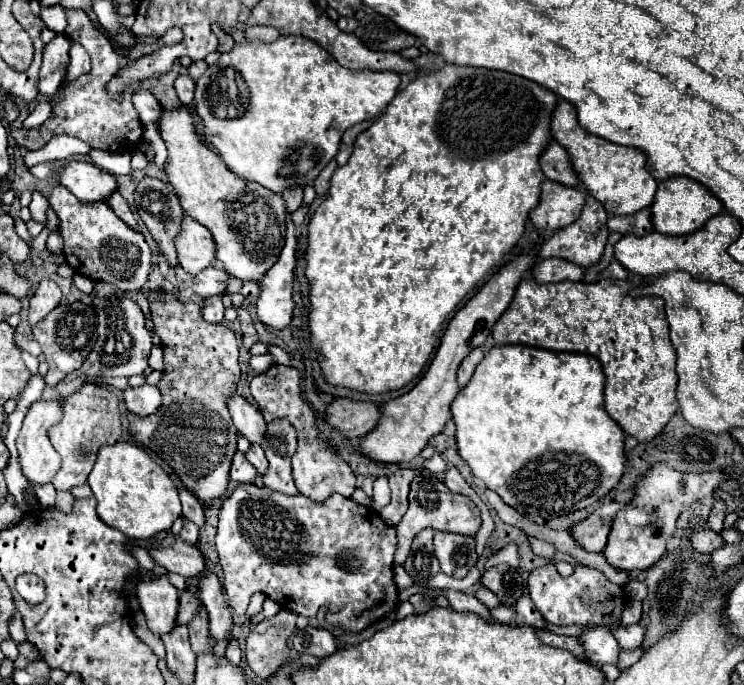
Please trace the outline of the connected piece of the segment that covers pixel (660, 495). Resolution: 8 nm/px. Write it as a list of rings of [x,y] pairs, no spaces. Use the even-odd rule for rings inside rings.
[[[654,464],[648,474],[636,484],[634,500],[622,512],[618,512],[614,520],[608,546],[604,550],[608,564],[626,572],[646,570],[654,566],[666,552],[668,538],[676,532],[678,516],[694,502],[708,498],[724,482],[726,474],[722,470],[704,474],[682,474],[666,464]]]

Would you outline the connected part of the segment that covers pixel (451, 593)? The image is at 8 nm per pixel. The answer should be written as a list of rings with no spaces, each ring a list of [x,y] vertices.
[[[446,590],[446,598],[450,602],[450,606],[456,612],[474,612],[476,616],[480,616],[484,622],[494,622],[490,610],[472,594],[466,592],[458,592],[458,590]]]

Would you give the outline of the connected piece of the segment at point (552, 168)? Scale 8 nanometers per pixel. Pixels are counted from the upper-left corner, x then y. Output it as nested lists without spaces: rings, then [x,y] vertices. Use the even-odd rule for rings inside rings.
[[[550,140],[546,152],[542,154],[542,170],[548,180],[560,182],[564,186],[580,186],[578,176],[574,176],[574,168],[570,164],[566,148],[562,148],[556,140]]]

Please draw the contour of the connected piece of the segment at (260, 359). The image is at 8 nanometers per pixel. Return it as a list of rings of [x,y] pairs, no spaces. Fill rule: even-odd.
[[[269,352],[263,355],[252,356],[249,363],[252,369],[258,373],[265,372],[270,366],[276,364],[273,355]]]

